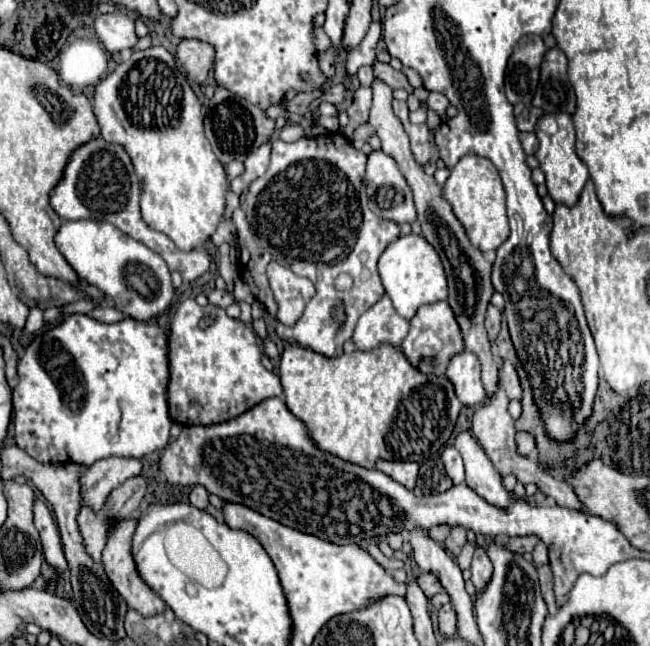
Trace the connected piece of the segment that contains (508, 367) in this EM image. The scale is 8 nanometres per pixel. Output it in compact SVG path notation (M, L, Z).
M509 360L503 362L501 380L503 380L503 386L505 386L511 400L521 400L523 398L523 388L521 388L521 382L519 382L519 374Z

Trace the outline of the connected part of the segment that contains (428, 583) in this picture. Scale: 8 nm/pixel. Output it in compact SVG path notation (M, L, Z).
M421 572L421 574L417 576L417 582L419 582L421 590L423 590L429 598L431 598L433 594L437 594L437 592L443 592L443 586L441 586L439 578L433 576L431 572Z

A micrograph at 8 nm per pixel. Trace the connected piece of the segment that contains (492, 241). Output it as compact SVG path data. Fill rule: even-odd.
M475 154L461 158L461 162L451 170L451 176L443 184L443 196L451 202L453 212L467 230L469 240L481 252L497 250L497 246L505 242L505 238L509 236L509 224L505 214L505 190L497 168L493 166L493 162L489 162L489 158L481 158Z

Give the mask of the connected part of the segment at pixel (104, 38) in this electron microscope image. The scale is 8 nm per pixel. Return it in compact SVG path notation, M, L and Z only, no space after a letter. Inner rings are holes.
M101 14L95 18L97 38L111 54L131 50L139 38L135 34L135 22L127 14Z

